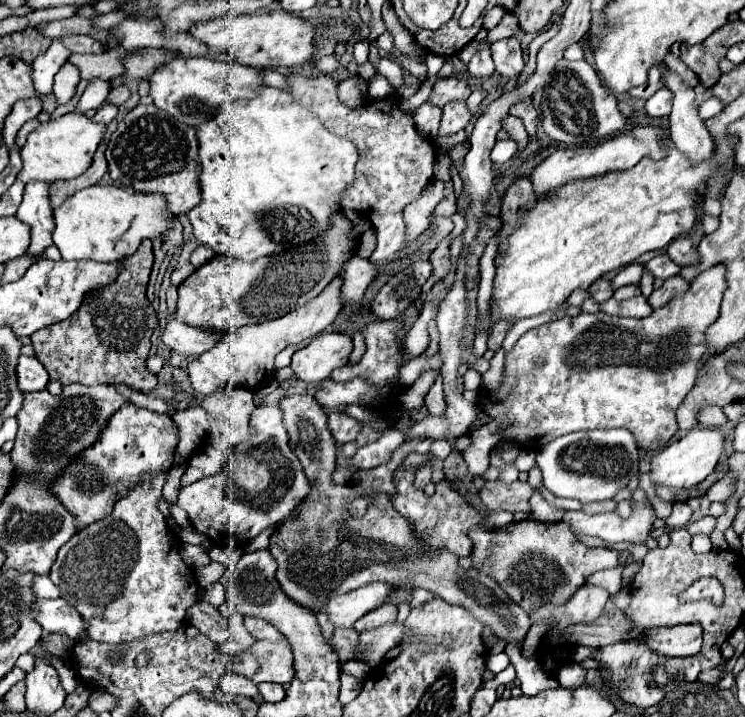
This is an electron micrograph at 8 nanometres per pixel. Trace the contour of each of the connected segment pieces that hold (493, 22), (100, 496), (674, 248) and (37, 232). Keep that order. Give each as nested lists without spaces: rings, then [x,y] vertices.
[[[494,7],[494,9],[486,11],[486,13],[484,13],[484,29],[492,29],[492,27],[496,27],[496,25],[500,23],[500,19],[502,19],[504,13],[506,13],[506,11],[504,11],[502,7]]]
[[[134,403],[122,405],[102,429],[96,445],[90,445],[64,469],[60,479],[54,479],[50,493],[74,515],[76,531],[92,525],[92,521],[104,519],[116,497],[124,497],[132,485],[140,485],[144,473],[162,473],[170,469],[170,457],[178,445],[178,429],[166,415],[150,409],[136,407]]]
[[[678,237],[676,241],[672,241],[668,245],[668,255],[672,261],[676,261],[682,267],[694,265],[698,261],[698,253],[696,247],[692,245],[692,241],[688,237]]]
[[[32,181],[24,189],[24,201],[16,213],[16,217],[30,227],[30,257],[42,257],[44,249],[52,245],[52,229],[54,229],[54,217],[52,207],[48,203],[48,187],[50,183],[44,181]]]

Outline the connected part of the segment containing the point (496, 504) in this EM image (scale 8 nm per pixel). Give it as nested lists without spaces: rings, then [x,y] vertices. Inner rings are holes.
[[[486,481],[484,487],[480,489],[482,503],[488,509],[504,509],[510,513],[516,513],[516,511],[530,513],[528,499],[532,493],[534,489],[522,481],[514,481],[510,485],[504,485],[500,481]]]

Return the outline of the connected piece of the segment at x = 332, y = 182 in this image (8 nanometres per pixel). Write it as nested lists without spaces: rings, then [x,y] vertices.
[[[260,85],[256,91],[258,95],[252,101],[226,103],[216,117],[196,125],[202,203],[188,211],[194,237],[202,245],[244,261],[280,253],[286,247],[302,245],[324,233],[332,213],[340,211],[338,201],[354,181],[354,165],[358,161],[358,151],[350,141],[328,133],[286,91],[268,85]]]

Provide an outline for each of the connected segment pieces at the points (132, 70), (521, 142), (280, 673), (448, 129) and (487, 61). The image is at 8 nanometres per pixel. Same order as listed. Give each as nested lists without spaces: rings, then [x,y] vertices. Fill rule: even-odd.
[[[144,49],[140,55],[126,59],[126,73],[136,81],[142,81],[148,79],[158,67],[166,65],[170,59],[172,57],[162,49]]]
[[[514,115],[504,117],[502,127],[504,127],[504,129],[510,133],[510,137],[518,143],[518,151],[522,151],[522,149],[528,145],[528,133],[526,133],[526,129],[524,129],[524,123],[522,123],[518,117],[514,117]]]
[[[256,641],[250,649],[234,655],[228,663],[228,673],[238,673],[254,683],[270,681],[288,685],[294,677],[294,663],[292,663],[292,649],[288,641]]]
[[[450,101],[442,107],[444,115],[440,121],[440,137],[454,135],[470,123],[470,111],[464,101]]]
[[[490,47],[480,49],[468,63],[468,71],[476,79],[488,79],[494,73],[494,61],[492,61],[492,51]]]

